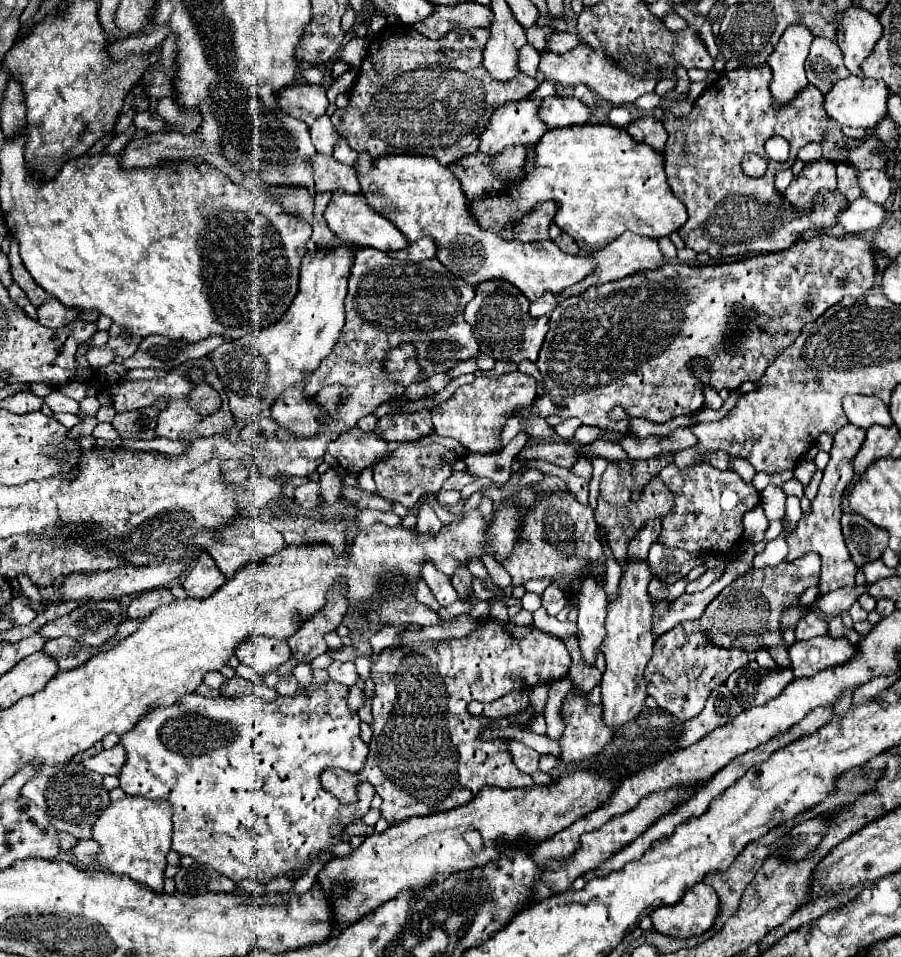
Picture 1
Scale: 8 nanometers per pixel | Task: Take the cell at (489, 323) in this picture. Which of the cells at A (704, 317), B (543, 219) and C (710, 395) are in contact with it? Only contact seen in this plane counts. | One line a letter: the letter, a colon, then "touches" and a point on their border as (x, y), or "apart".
A: touches (543, 339)
B: apart
C: apart

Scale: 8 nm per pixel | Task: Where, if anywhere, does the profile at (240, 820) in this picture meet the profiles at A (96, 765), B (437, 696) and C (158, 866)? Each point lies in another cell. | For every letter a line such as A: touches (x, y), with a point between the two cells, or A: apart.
A: touches (124, 757)
B: touches (364, 758)
C: touches (170, 807)

